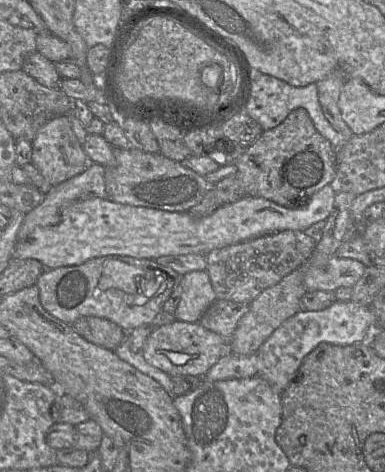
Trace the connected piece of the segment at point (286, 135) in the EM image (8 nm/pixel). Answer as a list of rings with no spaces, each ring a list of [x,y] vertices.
[[[303,108],[293,110],[277,127],[263,130],[259,138],[241,154],[235,176],[247,195],[263,197],[286,208],[306,205],[314,194],[336,178],[337,153],[317,132]]]

